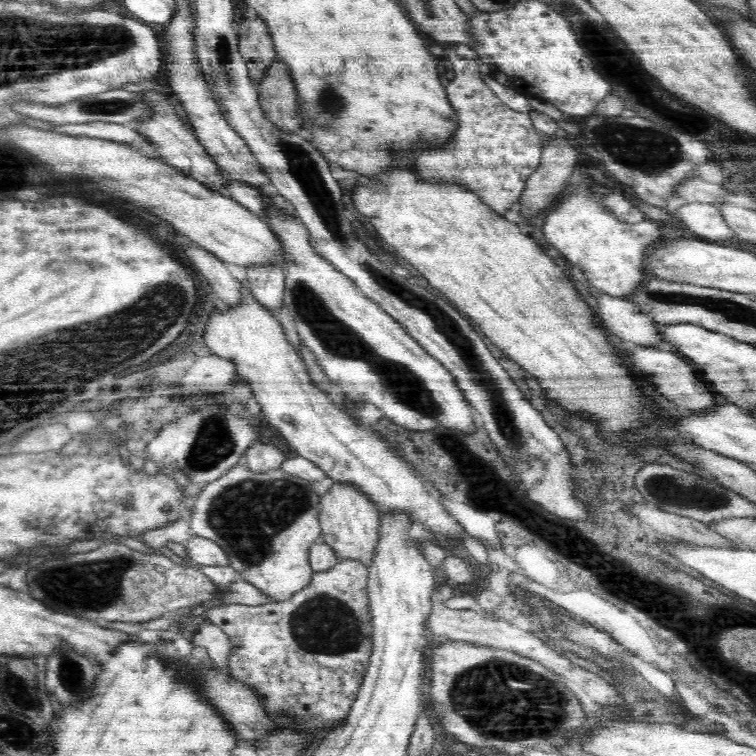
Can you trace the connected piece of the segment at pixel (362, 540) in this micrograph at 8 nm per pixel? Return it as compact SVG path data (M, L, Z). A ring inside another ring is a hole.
M334 482L334 486L328 490L326 496L321 496L319 499L320 516L319 522L321 526L321 537L324 543L330 545L336 553L338 560L345 559L358 559L366 564L369 568L370 560L374 554L374 548L378 540L378 528L380 521L379 509L374 505L373 500L370 500L366 492L360 491L356 485L346 482Z

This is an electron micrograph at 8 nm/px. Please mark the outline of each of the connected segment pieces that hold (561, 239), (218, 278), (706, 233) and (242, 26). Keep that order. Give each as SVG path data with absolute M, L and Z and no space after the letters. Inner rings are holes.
M579 189L566 194L566 196L563 195L559 202L554 204L554 206L548 210L542 226L542 232L544 238L550 243L551 246L558 249L560 255L568 264L576 265L581 269L586 281L589 282L594 289L604 290L605 294L618 299L630 299L630 296L633 296L634 292L637 292L638 288L641 288L641 285L644 283L644 278L646 278L646 268L643 266L644 260L646 261L646 250L648 250L648 248L652 248L652 246L660 240L660 236L662 236L660 226L658 226L658 223L652 221L652 219L645 219L642 220L642 222L636 222L636 224L622 222L621 220L618 220L618 218L616 218L616 216L614 216L609 210L606 210L601 204L599 204L599 198L596 198L596 194L593 194L593 192L582 192Z
M192 246L184 251L190 266L209 282L216 296L226 306L240 304L242 300L240 292L242 292L242 284L246 278L246 271L243 267L222 263L222 260L203 248Z
M688 203L676 209L673 215L703 240L722 242L734 238L734 231L726 224L722 211L716 205Z
M260 16L245 18L239 24L237 32L240 54L246 61L250 79L257 84L269 64L278 59L266 21Z

